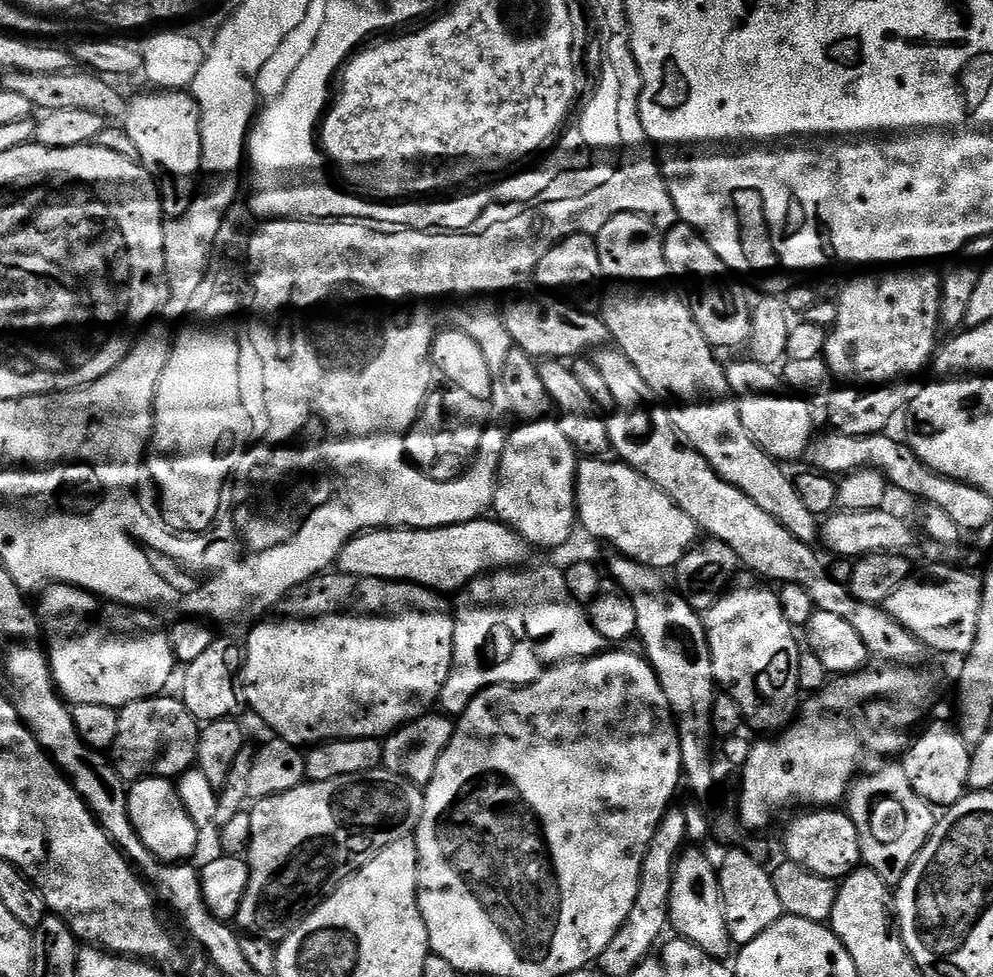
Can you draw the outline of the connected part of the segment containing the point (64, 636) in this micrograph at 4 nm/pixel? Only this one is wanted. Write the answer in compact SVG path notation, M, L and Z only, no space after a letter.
M49 584L43 589L44 601L38 604L38 619L43 635L46 637L46 651L48 653L48 665L52 671L52 677L56 683L56 689L69 705L85 704L86 706L110 706L114 709L122 709L130 702L139 700L149 700L152 696L159 696L165 691L164 688L172 680L172 671L178 668L176 655L170 650L167 631L162 627L156 628L156 620L151 611L137 610L131 606L123 604L113 604L111 602L102 602L101 597L92 595L84 588L76 588L72 584Z

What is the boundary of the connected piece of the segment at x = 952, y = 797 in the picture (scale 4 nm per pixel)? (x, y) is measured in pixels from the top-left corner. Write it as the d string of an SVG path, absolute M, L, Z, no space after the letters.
M932 724L920 737L909 743L902 756L910 786L927 802L940 810L952 808L969 791L972 750L955 727Z

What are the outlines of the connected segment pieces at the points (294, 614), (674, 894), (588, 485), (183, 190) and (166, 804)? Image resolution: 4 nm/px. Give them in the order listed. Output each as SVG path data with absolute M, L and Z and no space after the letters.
M321 574L308 581L307 584L296 589L283 601L282 609L288 617L285 620L268 620L272 618L264 618L255 625L256 628L248 636L248 644L246 643L246 651L244 653L244 667L238 677L239 687L242 689L242 700L245 705L252 707L252 712L265 724L268 728L273 728L275 735L281 740L290 742L297 746L315 746L317 744L327 744L330 740L353 740L354 738L370 738L375 740L377 738L387 738L392 735L398 728L403 728L406 724L411 724L412 721L418 717L425 715L429 711L431 704L435 705L440 698L440 691L442 686L446 686L446 678L452 669L452 647L454 646L454 630L456 629L456 622L451 611L444 609L444 604L439 595L428 591L427 588L420 588L416 584L406 584L398 580L359 580L357 576L345 576L343 574Z
M688 846L680 854L674 870L674 886L670 886L670 910L668 922L673 932L679 939L694 942L706 954L716 960L724 960L727 952L733 951L734 945L728 927L724 903L720 897L720 877L717 865L704 852L699 852L699 847Z
M589 456L576 465L576 515L579 527L585 528L594 539L609 544L619 555L637 560L648 568L675 569L676 563L697 543L696 523L692 521L690 514L686 514L686 510L682 510L670 497L662 494L662 490L658 490L658 486L654 486L650 478L646 478L619 458L608 459Z
M147 90L127 101L122 127L138 150L138 163L152 175L160 191L160 205L165 217L186 214L197 195L196 175L201 175L202 138L200 108L196 99L184 90Z
M146 776L128 788L128 817L142 838L142 846L164 864L182 864L191 861L200 844L201 829L194 826L182 798L178 798L176 785L163 776Z

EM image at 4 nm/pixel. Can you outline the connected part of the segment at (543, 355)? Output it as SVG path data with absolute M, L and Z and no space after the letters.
M540 295L544 296L503 297L504 308L500 312L500 320L506 326L506 334L510 334L515 347L526 350L535 360L570 360L583 357L609 343L608 328L599 315L591 316L580 309L583 307L573 306L555 295Z

